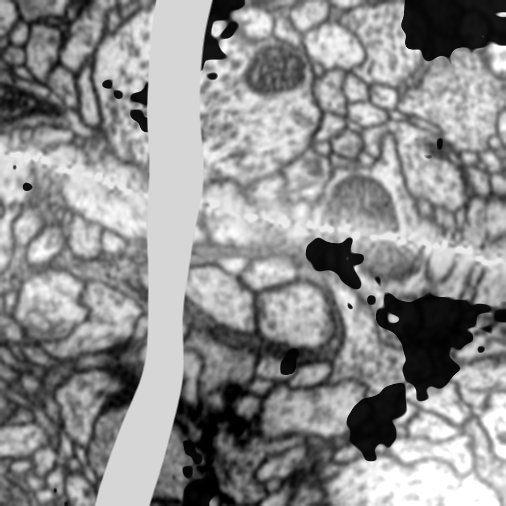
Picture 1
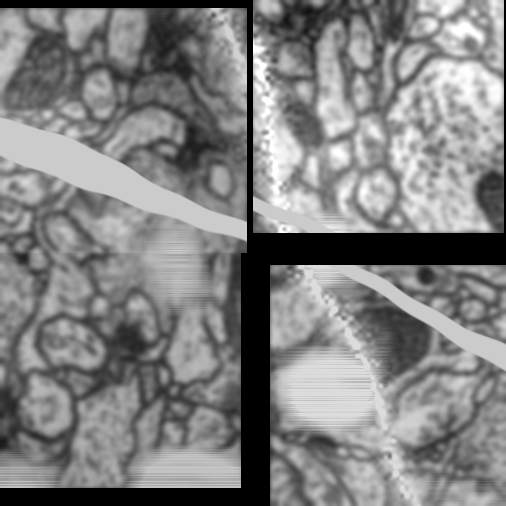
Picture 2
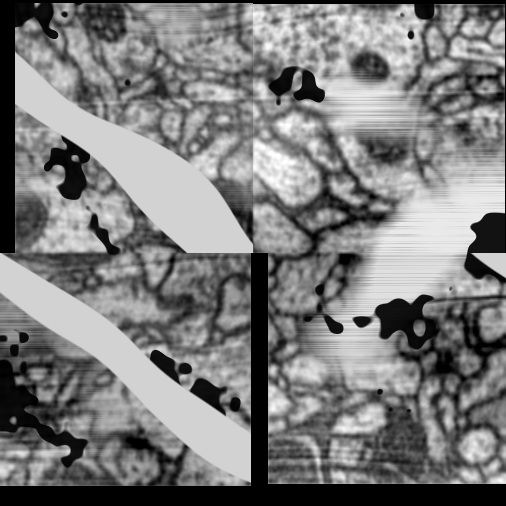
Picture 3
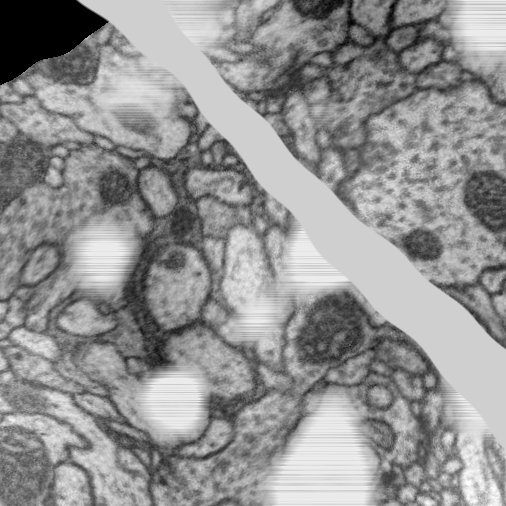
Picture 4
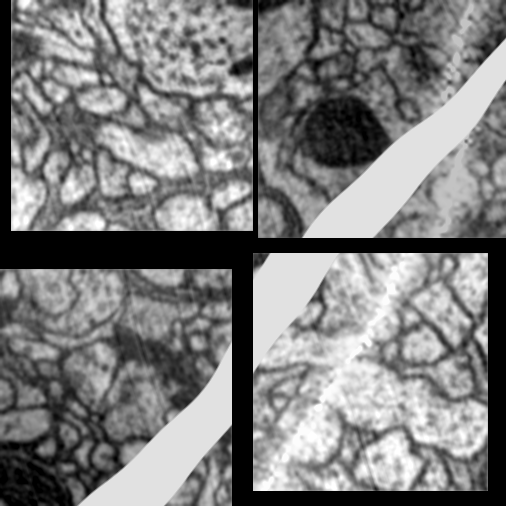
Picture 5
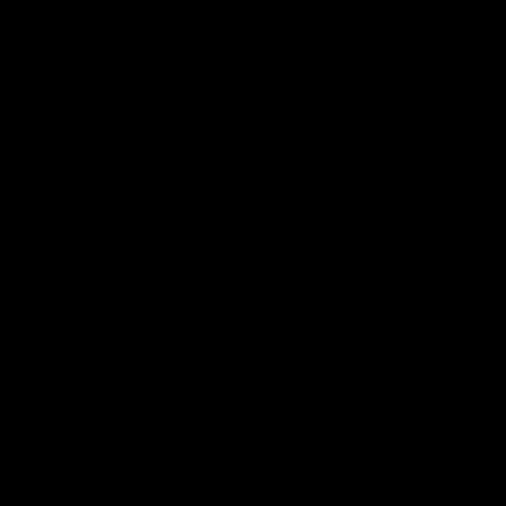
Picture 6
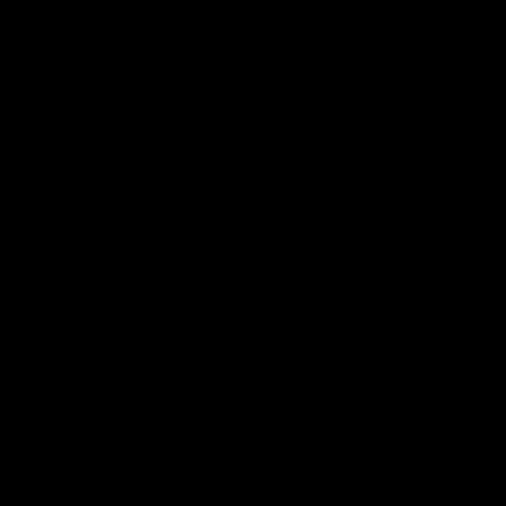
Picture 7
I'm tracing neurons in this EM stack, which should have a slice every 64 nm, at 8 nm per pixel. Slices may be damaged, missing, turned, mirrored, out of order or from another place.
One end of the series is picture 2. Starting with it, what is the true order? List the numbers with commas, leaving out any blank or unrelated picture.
2, 1, 5, 3, 4

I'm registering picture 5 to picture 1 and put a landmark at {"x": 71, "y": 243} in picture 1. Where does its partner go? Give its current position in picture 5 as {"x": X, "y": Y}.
{"x": 98, "y": 186}

